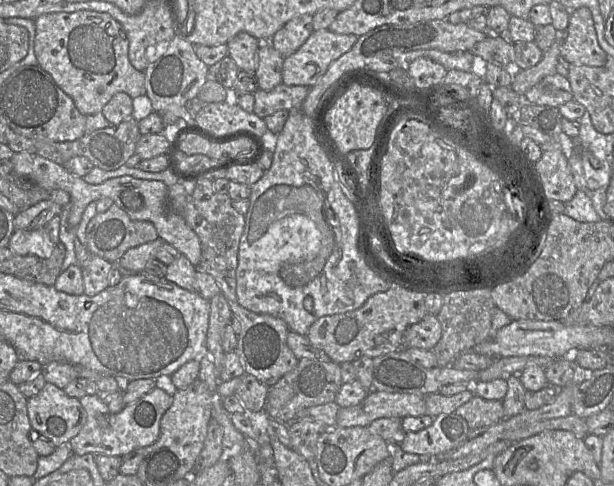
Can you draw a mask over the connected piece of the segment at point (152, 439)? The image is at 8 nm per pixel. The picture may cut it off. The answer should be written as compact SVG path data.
M155 387L118 413L111 413L101 398L101 394L86 395L79 399L86 412L86 422L80 432L68 445L75 455L103 454L107 456L124 456L135 449L145 448L155 443L161 432L161 420L173 403L173 395L166 390Z

